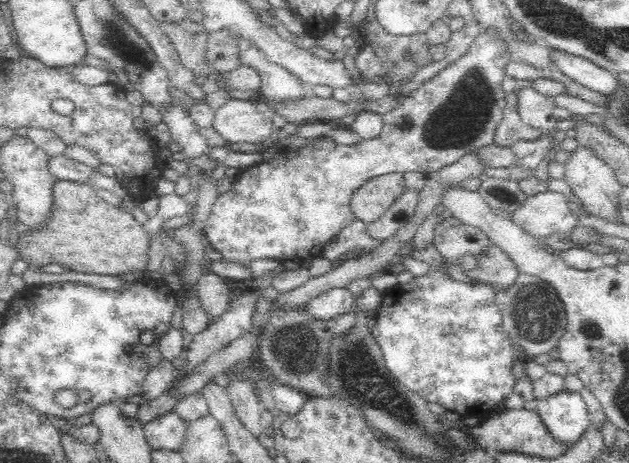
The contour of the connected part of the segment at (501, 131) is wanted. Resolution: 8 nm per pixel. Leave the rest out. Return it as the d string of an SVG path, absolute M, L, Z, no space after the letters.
M515 92L506 94L506 106L504 117L501 120L494 144L499 147L511 147L519 140L535 141L540 138L541 133L523 123L518 113L518 100Z

